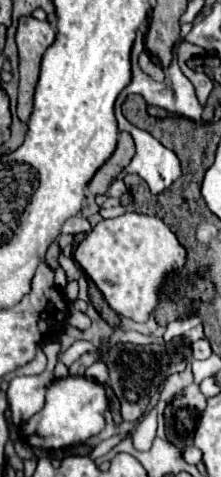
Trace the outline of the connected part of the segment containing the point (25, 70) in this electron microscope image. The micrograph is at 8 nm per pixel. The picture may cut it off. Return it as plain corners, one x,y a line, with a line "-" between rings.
22,16
16,31
18,48
18,108
20,122
28,122
32,114
34,90
40,74
40,60
48,46
56,40
56,30
48,22
40,22
32,16

